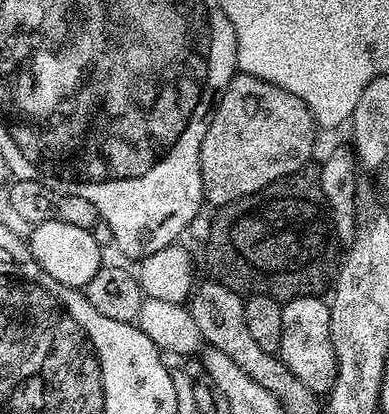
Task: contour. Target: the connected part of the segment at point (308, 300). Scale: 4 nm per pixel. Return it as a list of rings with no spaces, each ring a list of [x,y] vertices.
[[[297,296],[282,304],[284,334],[280,334],[280,350],[277,355],[312,390],[314,395],[325,397],[338,376],[338,363],[330,337],[330,306],[322,296]]]

